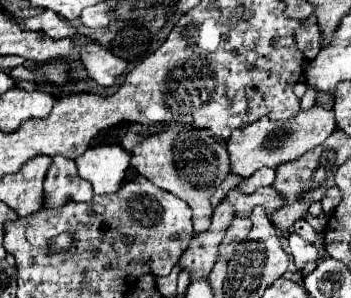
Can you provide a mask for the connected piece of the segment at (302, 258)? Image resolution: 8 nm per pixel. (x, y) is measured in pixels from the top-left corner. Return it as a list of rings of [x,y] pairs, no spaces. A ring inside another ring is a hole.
[[[297,233],[289,235],[289,251],[291,251],[293,259],[295,259],[295,267],[297,267],[299,275],[301,275],[301,271],[303,271],[303,267],[307,263],[315,263],[317,261],[317,249],[315,249],[315,245],[303,241]]]

